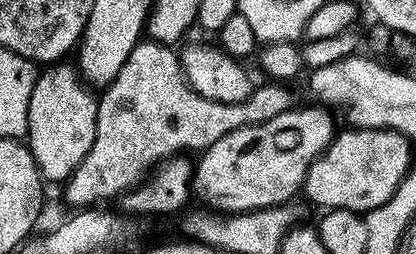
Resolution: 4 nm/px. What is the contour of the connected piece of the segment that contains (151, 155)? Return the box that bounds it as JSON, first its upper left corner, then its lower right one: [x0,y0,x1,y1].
[64,39,294,207]

